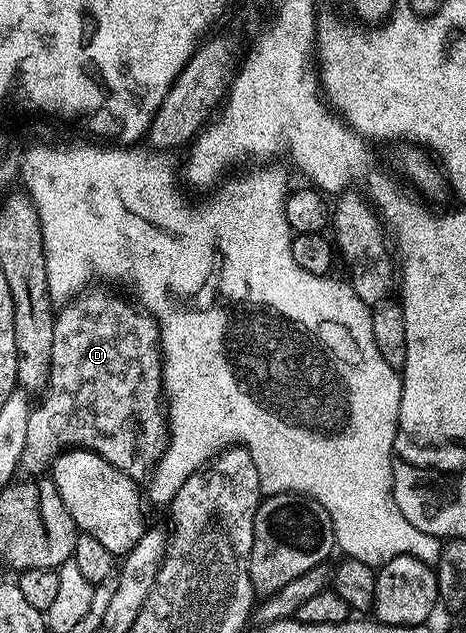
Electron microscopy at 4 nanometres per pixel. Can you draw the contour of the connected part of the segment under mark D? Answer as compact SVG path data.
M94 286L74 295L64 305L68 306L56 313L53 360L47 384L41 391L43 399L31 407L29 429L25 432L25 452L21 452L19 464L22 473L39 476L64 450L92 450L125 472L125 476L135 483L143 484L152 477L169 443L169 414L165 409L163 346L159 342L159 325L142 305L134 306L121 295Z

